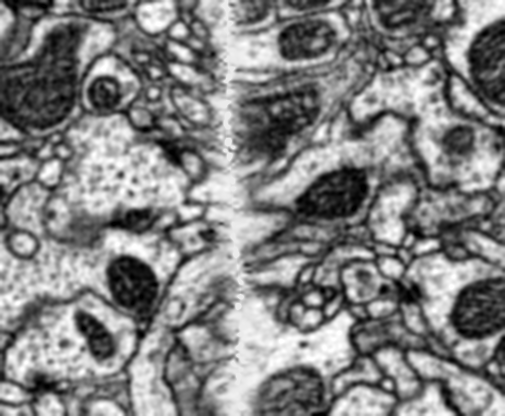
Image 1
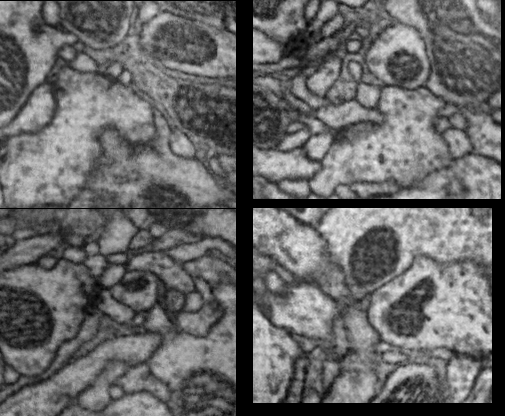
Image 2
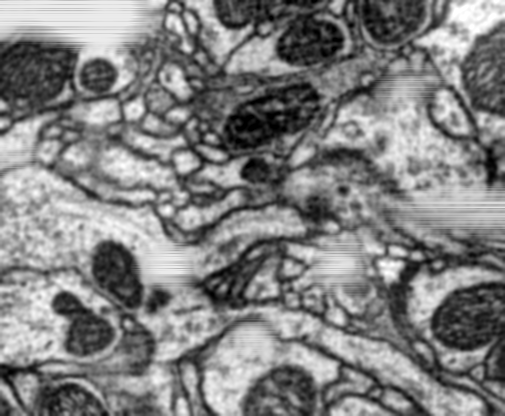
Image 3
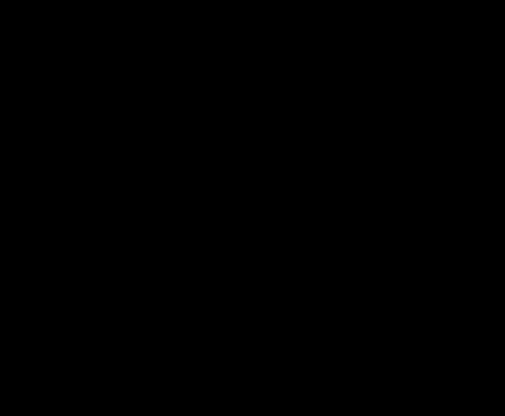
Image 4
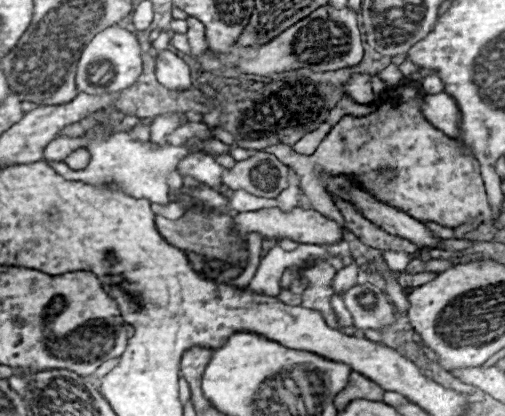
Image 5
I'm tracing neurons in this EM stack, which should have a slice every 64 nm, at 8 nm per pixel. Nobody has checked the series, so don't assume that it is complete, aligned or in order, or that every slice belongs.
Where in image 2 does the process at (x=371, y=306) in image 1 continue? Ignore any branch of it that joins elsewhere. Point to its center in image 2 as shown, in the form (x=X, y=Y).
(x=111, y=308)

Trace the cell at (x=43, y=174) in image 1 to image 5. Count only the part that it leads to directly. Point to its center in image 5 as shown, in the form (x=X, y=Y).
(x=59, y=150)

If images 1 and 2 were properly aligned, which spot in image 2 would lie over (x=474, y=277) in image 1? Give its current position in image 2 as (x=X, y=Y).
(x=29, y=285)

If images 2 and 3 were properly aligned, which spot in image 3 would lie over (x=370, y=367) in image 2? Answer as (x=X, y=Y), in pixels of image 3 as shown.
(x=121, y=381)

